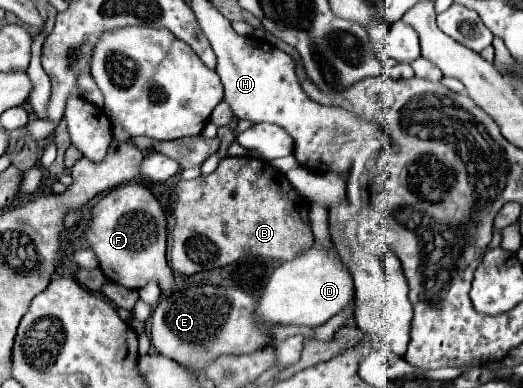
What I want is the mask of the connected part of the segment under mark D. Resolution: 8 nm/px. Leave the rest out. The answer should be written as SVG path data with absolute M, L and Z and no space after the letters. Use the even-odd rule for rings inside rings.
M316 203L310 205L310 221L312 231L316 235L314 245L308 251L276 267L264 287L256 311L258 317L266 323L318 327L352 303L354 297L352 271L348 269L348 265L344 265L340 255L332 251L332 243L328 231L322 229L322 213Z

